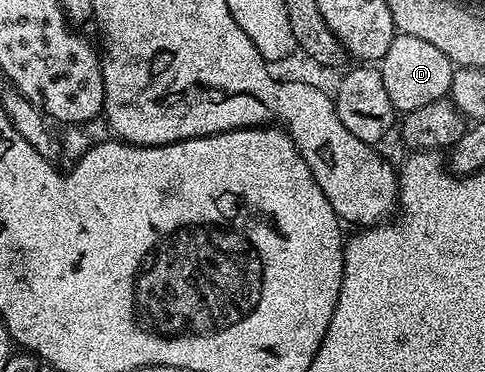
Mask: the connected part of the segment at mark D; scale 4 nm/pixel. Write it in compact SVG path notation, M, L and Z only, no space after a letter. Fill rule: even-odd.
M394 35L391 47L379 62L383 86L391 98L394 109L404 114L427 106L427 102L446 99L450 95L455 65L449 61L447 54L423 38Z

